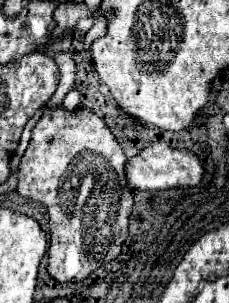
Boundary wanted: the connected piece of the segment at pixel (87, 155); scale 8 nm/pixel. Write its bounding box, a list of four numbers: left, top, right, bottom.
[16,108,134,284]

